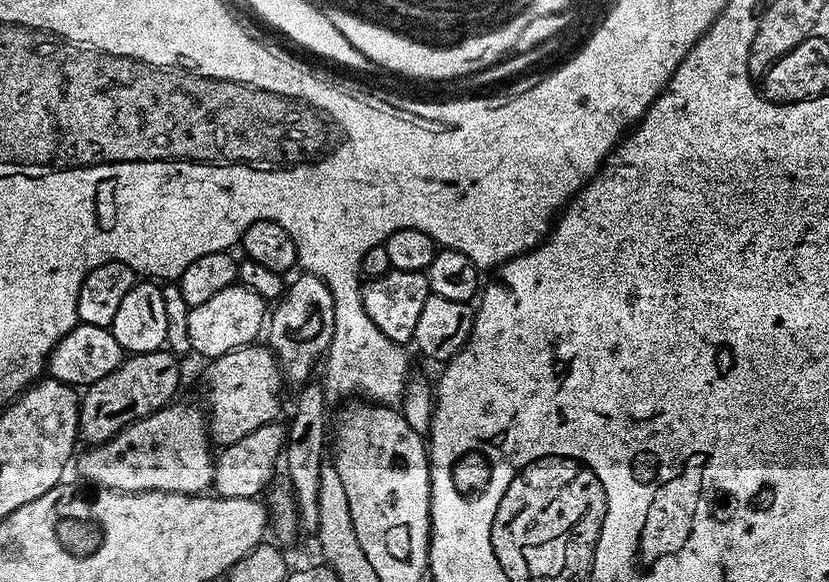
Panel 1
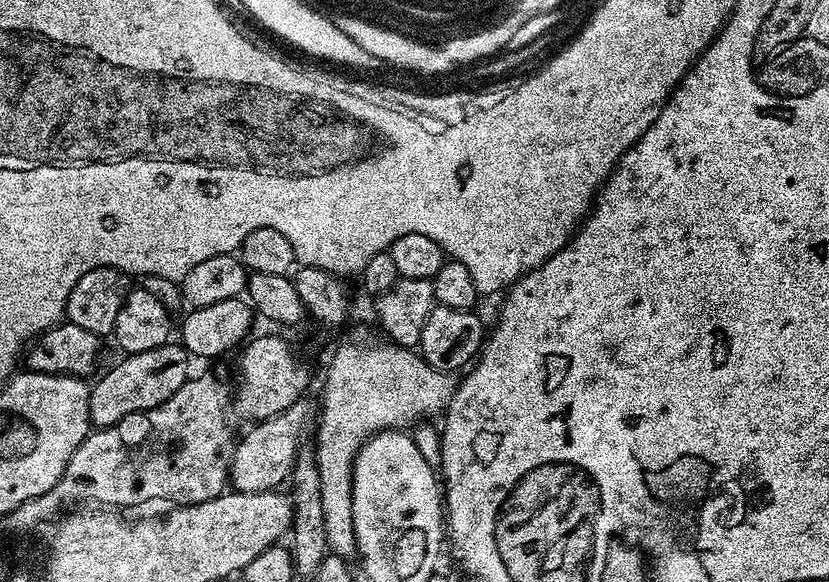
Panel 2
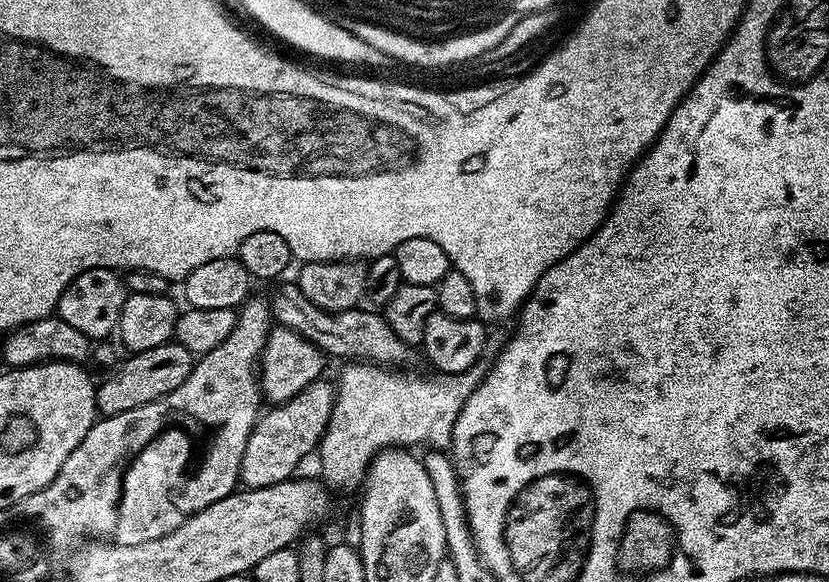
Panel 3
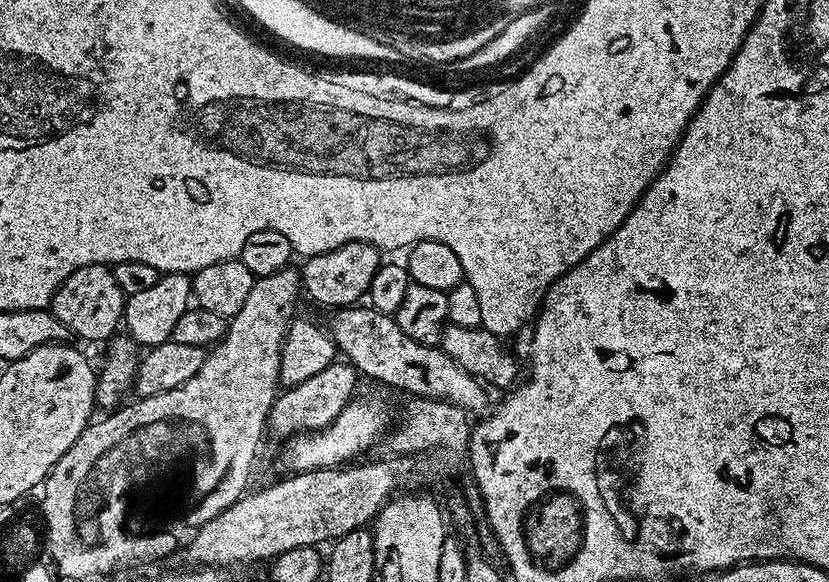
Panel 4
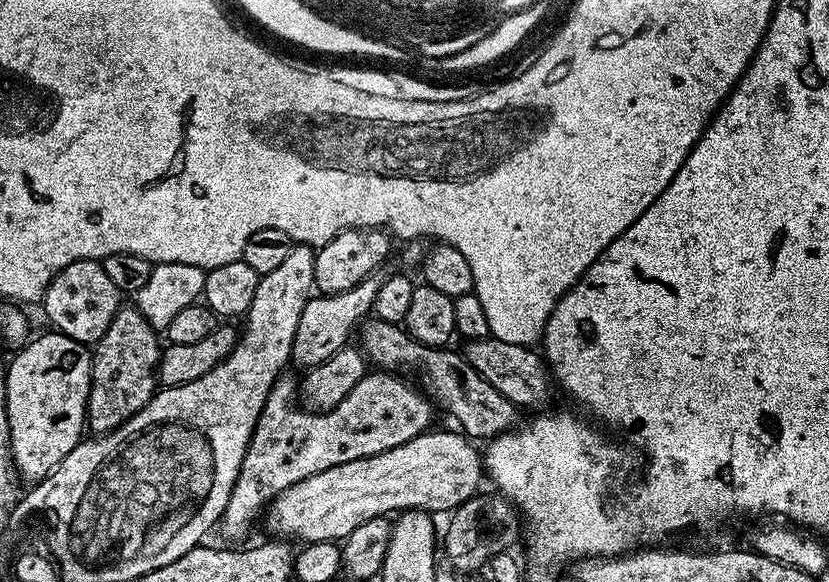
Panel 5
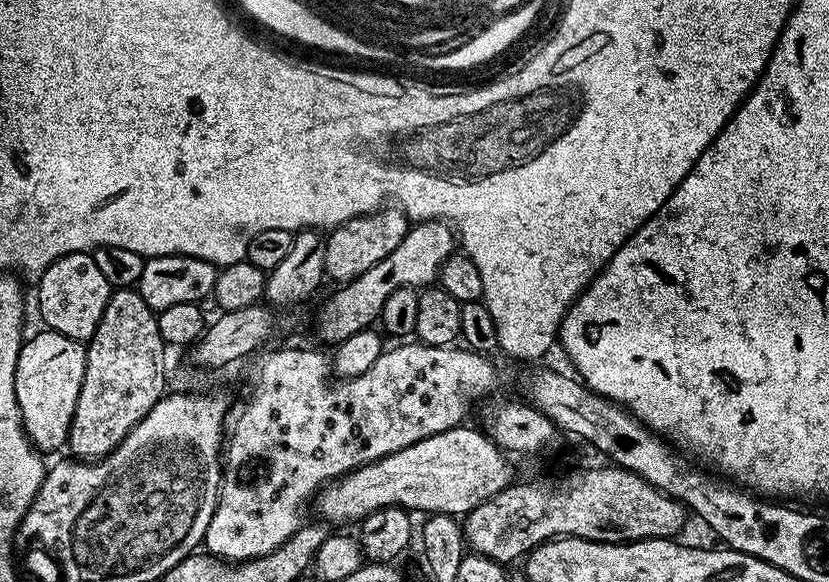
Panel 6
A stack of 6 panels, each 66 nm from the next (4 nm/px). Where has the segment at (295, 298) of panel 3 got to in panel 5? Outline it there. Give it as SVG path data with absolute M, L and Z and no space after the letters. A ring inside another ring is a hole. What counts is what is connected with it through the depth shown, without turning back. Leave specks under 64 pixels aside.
M375 318L364 321L363 332L362 351L371 363L372 360L376 363L373 365L377 369L404 370L400 368L412 368L415 364L420 364L419 387L439 407L441 404L461 424L459 427L462 429L463 435L473 441L487 442L493 436L501 436L503 432L509 431L517 423L518 409L516 405L510 403L502 394L498 394L498 390L494 390L494 386L490 386L490 382L486 382L486 378L479 376L459 351L448 352L452 350L447 347L426 348L413 336L409 336L401 325L382 322Z

